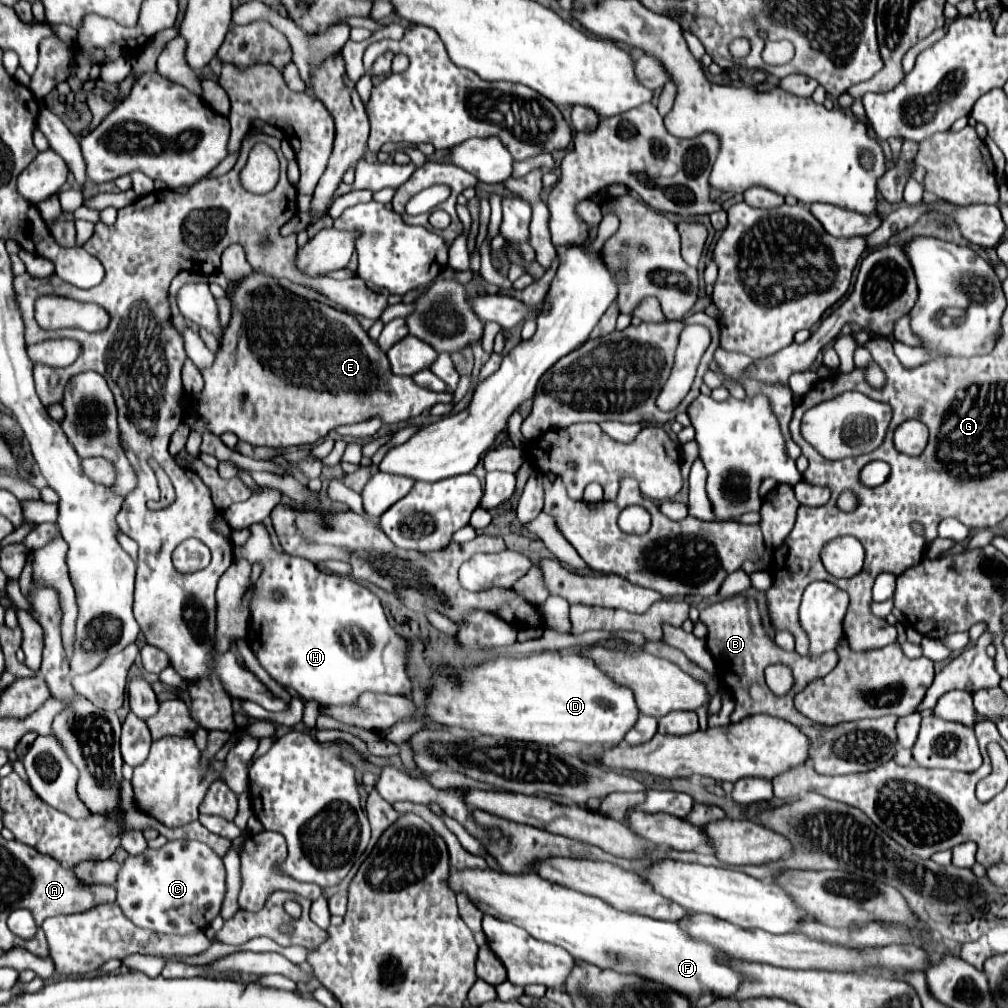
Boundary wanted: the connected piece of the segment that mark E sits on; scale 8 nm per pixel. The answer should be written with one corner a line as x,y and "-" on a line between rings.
253,273
251,277
247,277
245,281
241,281
233,291
227,289
227,293
229,293
229,297
233,301
233,317
231,317
229,327
223,333
221,349
215,355
215,363
203,371
205,389
195,399
197,413
203,415
209,431
215,433
215,435
221,435
225,431
231,431
241,441
247,441
251,445
267,445
267,447
283,447
285,449
285,447
293,447
293,445
311,445
311,443
317,443
331,429
335,429
339,425
359,423
359,421
371,419
375,415
383,417
385,423
395,425
395,423
403,423
403,421
409,421
409,419
421,415
425,409
431,409
435,403
453,403
453,393
451,391
435,393
435,391
429,391
429,389
419,387
411,377
397,377
397,375
393,375
391,369
389,369
387,355
383,351
379,351
379,347
369,339
369,335
365,333
365,329
359,325
359,321
355,317
351,317
349,313
345,313
345,311
339,311
339,309
321,305
317,301
307,301
303,297
297,297
297,295
289,293
287,289
283,289
275,279
271,279
267,275
257,275
257,273

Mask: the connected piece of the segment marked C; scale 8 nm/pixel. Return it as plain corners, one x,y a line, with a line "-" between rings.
167,841
161,849
129,855
117,875
117,905
137,927
165,935
185,935
207,929
225,899
225,865
201,841

